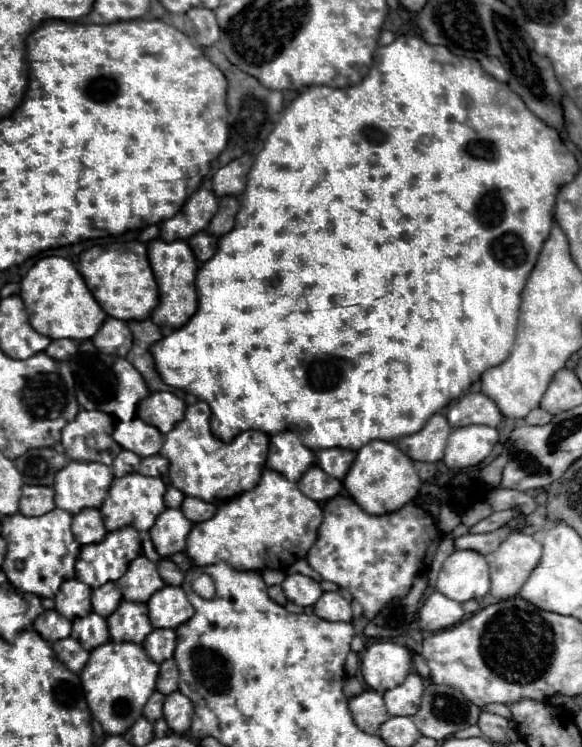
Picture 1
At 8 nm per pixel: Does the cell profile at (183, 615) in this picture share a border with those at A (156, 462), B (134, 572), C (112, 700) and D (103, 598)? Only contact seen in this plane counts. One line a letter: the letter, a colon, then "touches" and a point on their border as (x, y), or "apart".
A: apart
B: touches (154, 592)
C: apart
D: apart

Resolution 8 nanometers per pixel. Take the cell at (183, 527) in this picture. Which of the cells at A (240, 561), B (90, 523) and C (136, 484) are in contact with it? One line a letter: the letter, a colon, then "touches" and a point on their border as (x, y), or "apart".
A: touches (186, 537)
B: apart
C: touches (156, 520)

